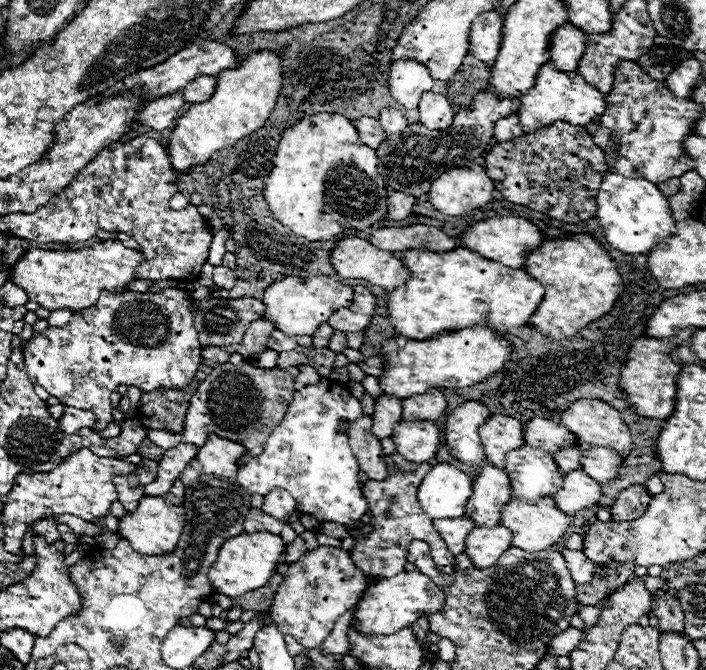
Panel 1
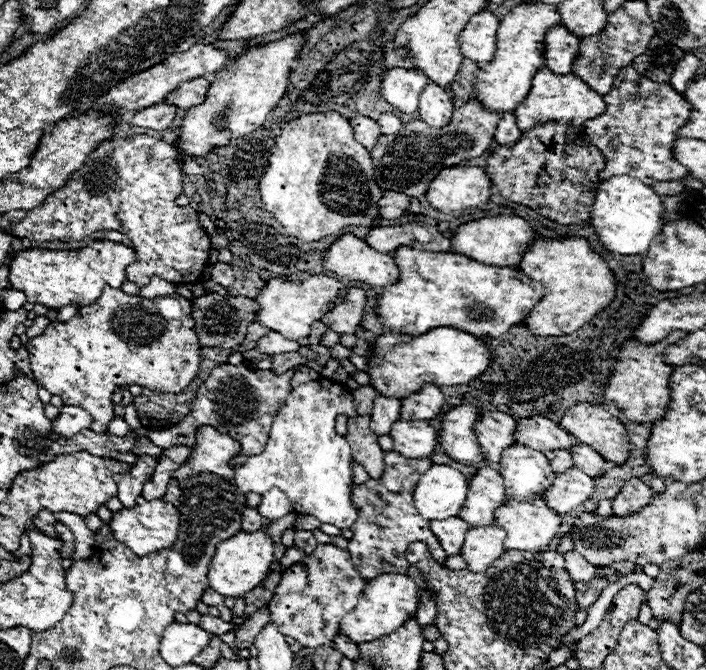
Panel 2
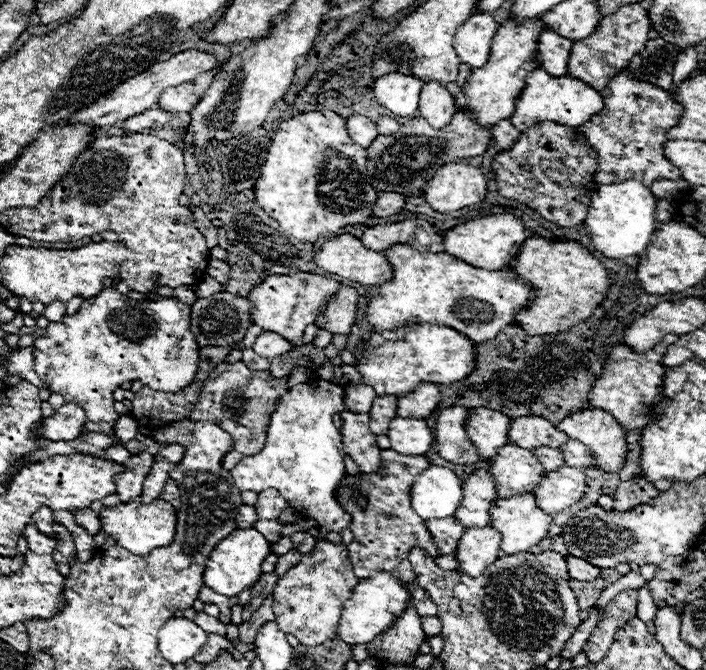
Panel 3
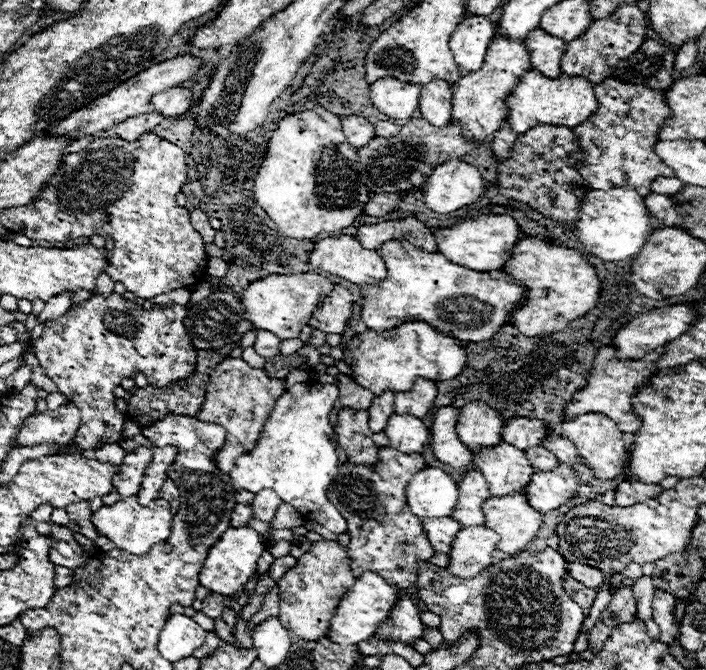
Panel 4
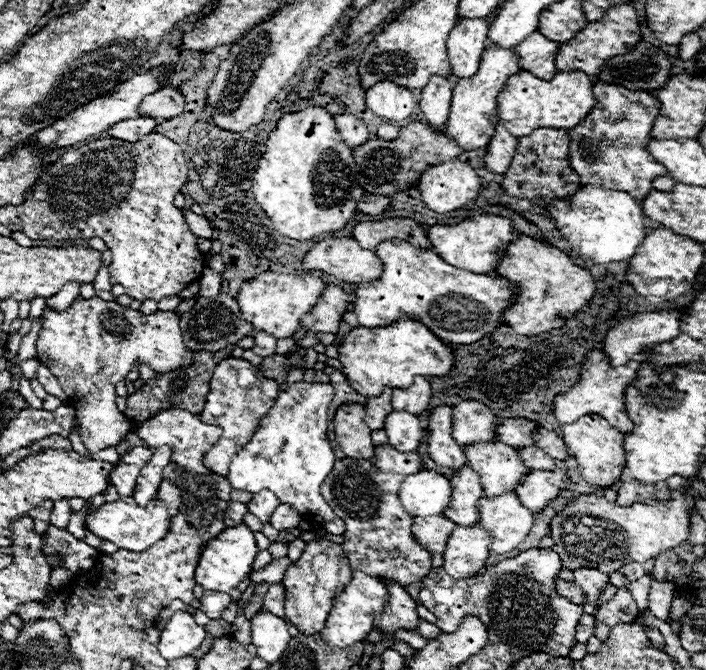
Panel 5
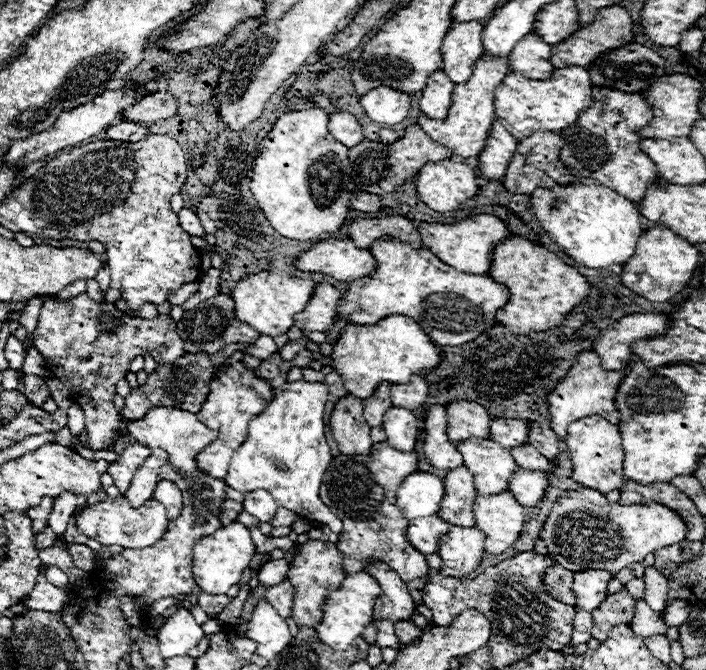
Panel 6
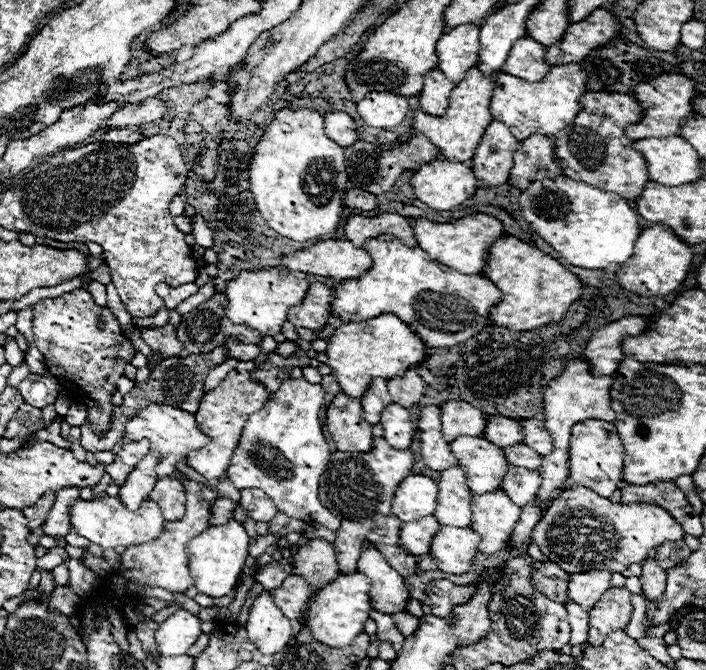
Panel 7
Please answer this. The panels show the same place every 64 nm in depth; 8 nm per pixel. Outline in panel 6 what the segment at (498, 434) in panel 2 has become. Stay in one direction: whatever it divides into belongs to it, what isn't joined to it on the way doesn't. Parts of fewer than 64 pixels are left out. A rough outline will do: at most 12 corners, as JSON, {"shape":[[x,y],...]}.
{"shape":[[478,402],[448,404],[450,440],[490,436],[492,416]]}

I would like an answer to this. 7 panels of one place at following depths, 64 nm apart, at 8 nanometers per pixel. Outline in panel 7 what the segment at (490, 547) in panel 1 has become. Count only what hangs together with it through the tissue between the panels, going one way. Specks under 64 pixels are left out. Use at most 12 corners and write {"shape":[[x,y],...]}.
{"shape":[[442,528],[434,536],[438,568],[472,568],[480,536],[472,528]]}

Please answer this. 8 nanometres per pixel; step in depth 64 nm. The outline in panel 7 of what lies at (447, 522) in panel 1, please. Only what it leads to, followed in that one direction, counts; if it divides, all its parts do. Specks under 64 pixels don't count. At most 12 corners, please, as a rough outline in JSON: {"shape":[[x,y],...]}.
{"shape":[[434,516],[404,524],[400,544],[410,554],[428,554],[442,528]]}

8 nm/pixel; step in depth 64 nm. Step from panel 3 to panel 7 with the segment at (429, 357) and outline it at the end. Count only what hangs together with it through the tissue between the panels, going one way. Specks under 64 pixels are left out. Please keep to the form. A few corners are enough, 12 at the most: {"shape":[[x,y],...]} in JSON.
{"shape":[[394,314],[346,322],[326,356],[342,392],[404,376],[428,346]]}

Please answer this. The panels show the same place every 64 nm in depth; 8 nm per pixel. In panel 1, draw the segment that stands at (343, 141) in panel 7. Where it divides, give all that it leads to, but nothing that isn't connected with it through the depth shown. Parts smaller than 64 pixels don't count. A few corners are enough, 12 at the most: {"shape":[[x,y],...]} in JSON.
{"shape":[[364,116],[354,122],[360,140],[378,148],[386,140],[378,118]]}

